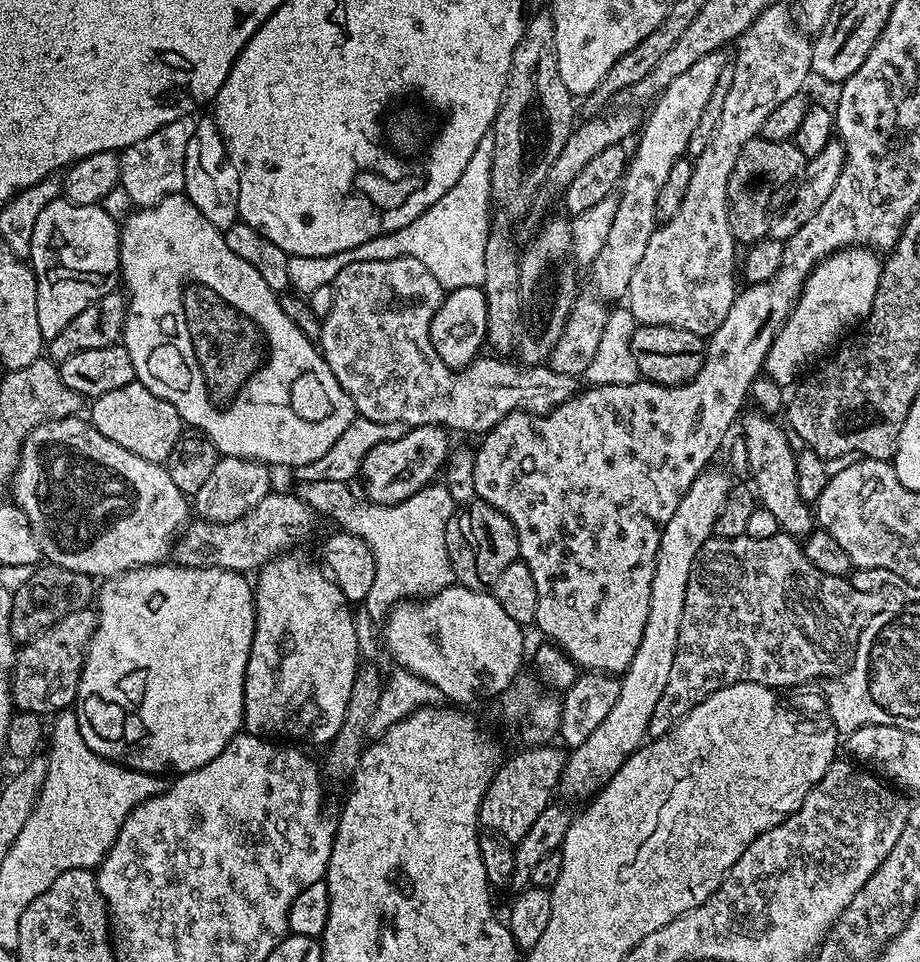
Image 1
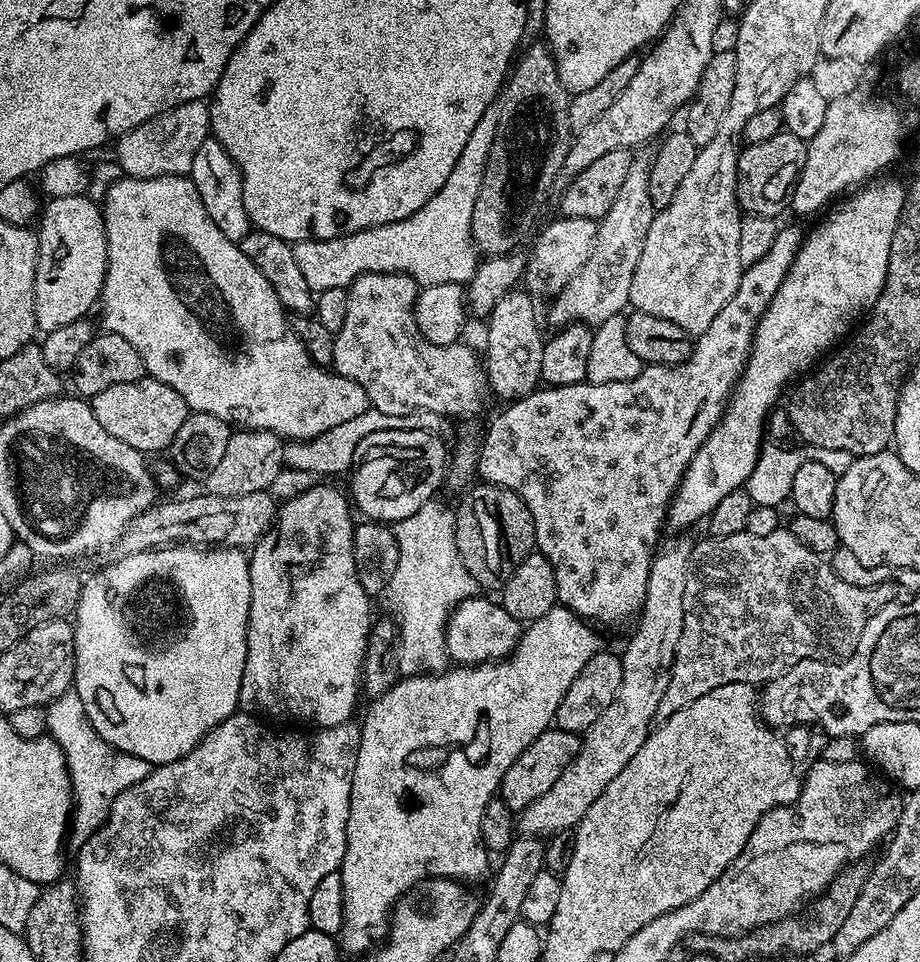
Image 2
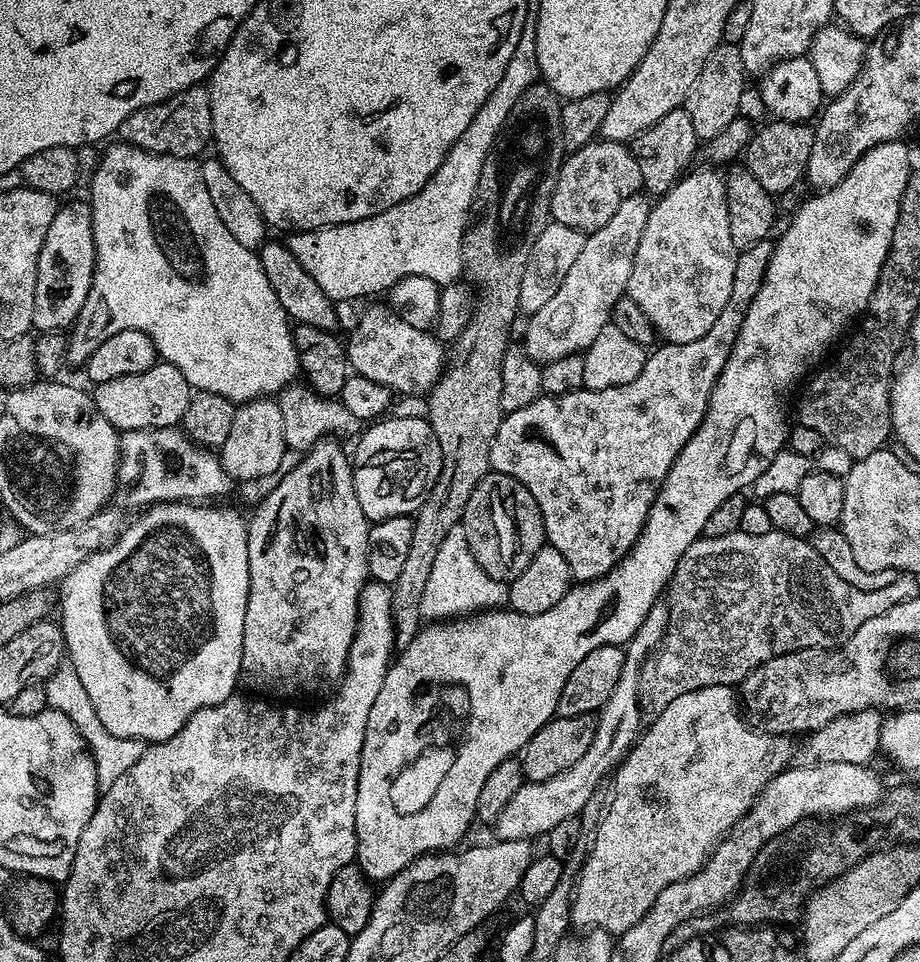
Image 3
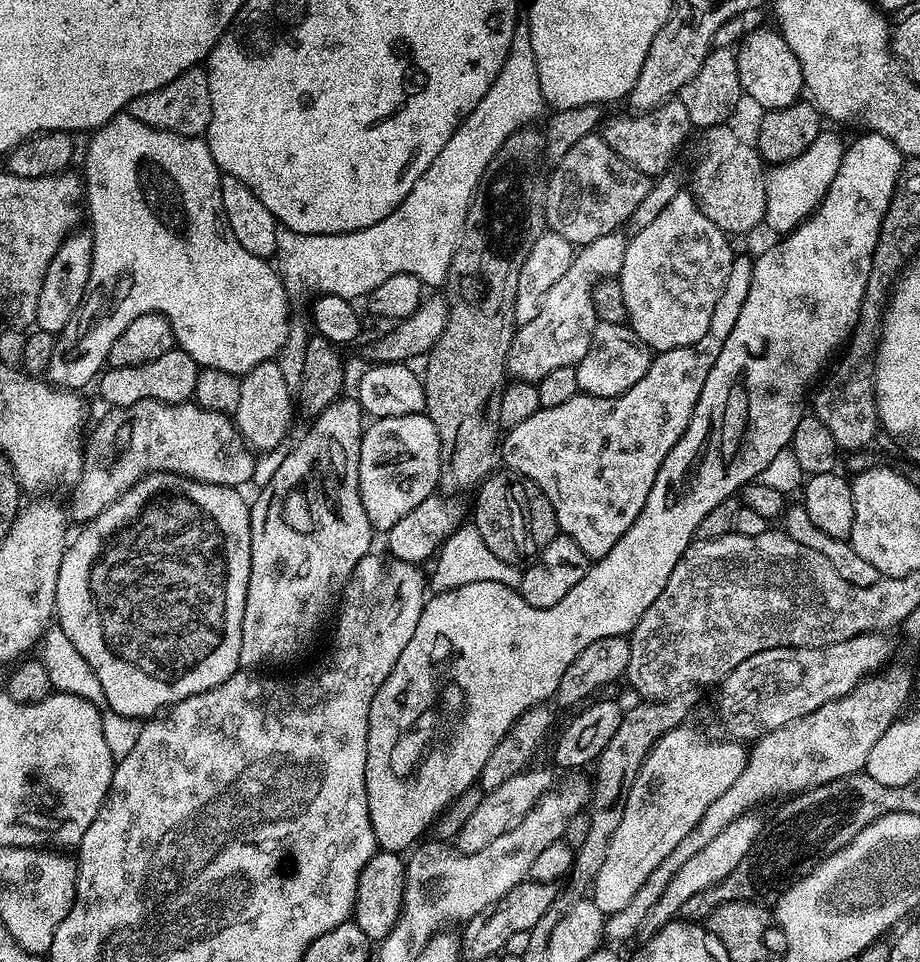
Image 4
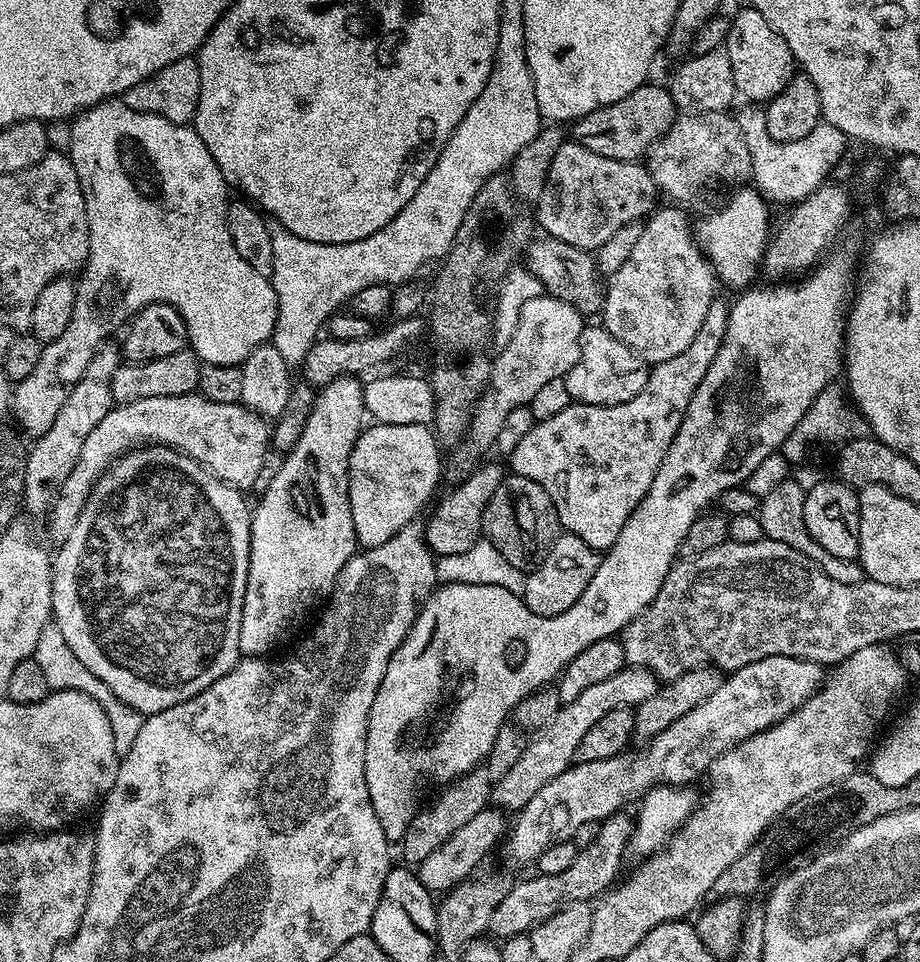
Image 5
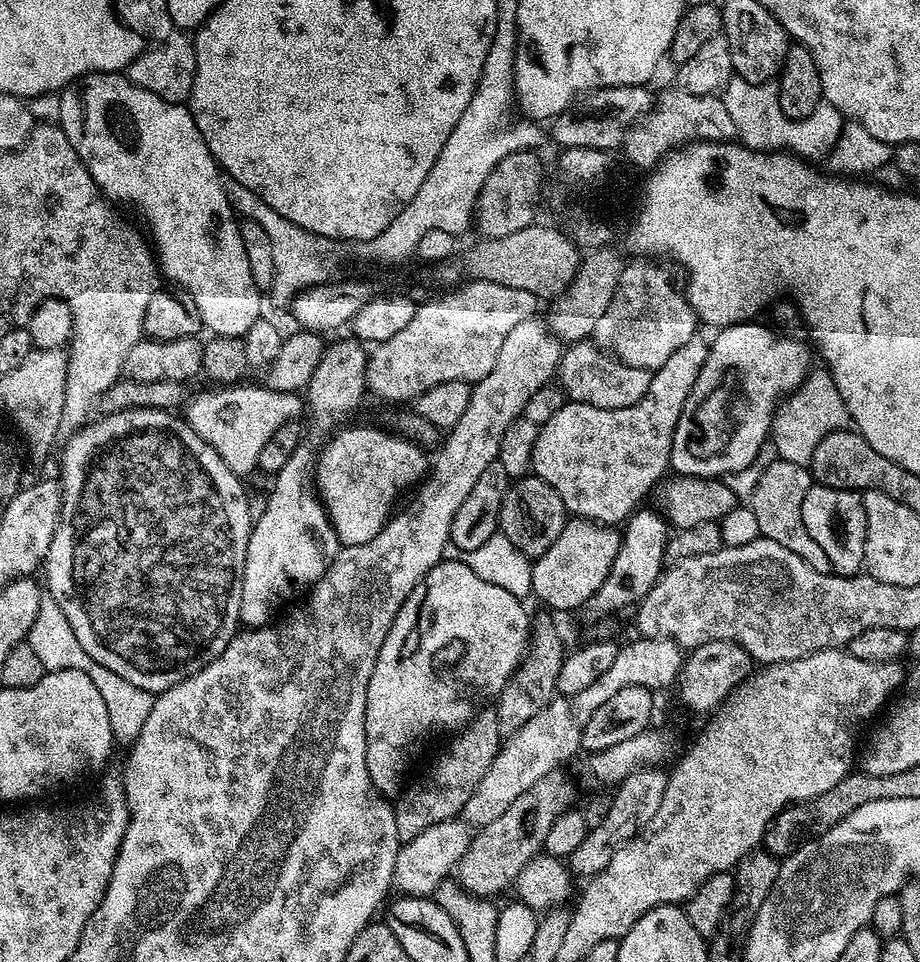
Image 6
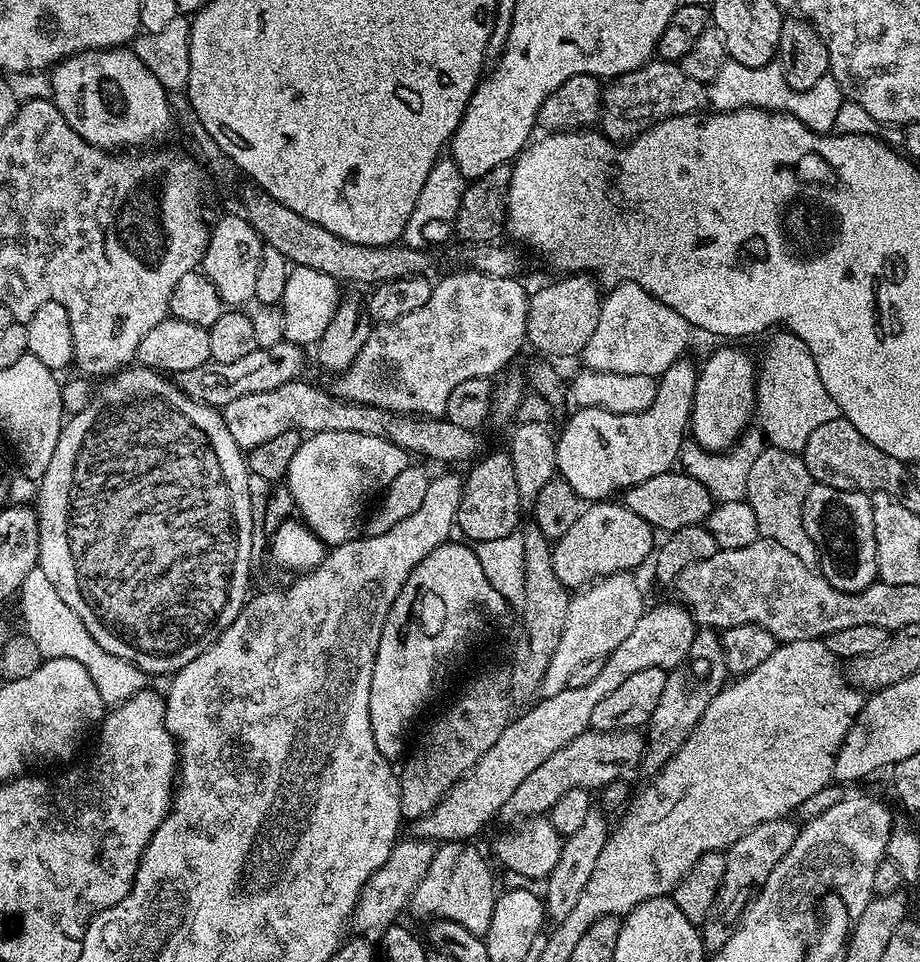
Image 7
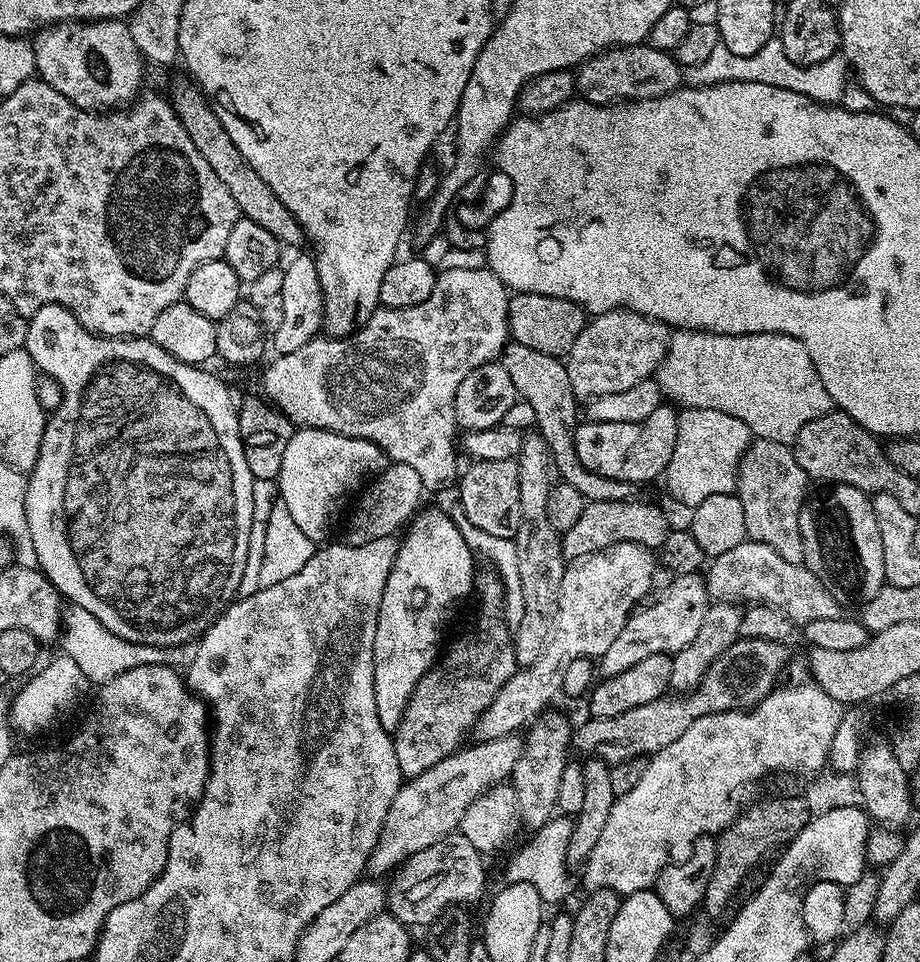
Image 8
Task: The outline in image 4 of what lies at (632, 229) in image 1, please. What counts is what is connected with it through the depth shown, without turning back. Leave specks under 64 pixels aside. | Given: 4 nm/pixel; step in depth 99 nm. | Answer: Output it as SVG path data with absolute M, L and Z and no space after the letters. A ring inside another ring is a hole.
M619 231L611 232L602 238L598 238L595 242L583 245L573 255L566 274L562 274L562 278L558 278L558 282L554 282L554 286L550 286L550 290L544 295L544 301L538 310L538 314L534 318L530 318L530 322L521 324L515 329L506 369L509 377L520 382L539 382L542 378L546 378L546 374L550 374L550 370L575 368L586 354L586 350L590 350L590 338L598 323L592 302L592 289L604 277L619 277L628 245L628 240L625 237L620 237L620 235Z

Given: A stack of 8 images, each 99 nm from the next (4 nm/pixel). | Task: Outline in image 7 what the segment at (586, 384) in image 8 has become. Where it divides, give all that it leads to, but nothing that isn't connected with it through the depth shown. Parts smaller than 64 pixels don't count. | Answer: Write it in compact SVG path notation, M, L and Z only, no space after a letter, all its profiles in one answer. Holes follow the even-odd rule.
M627 280L625 284L617 284L607 289L603 297L598 327L594 334L590 334L590 342L586 342L582 353L583 367L589 372L609 372L610 374L646 374L647 376L661 377L670 365L676 363L685 355L688 348L688 332L690 326L678 310L670 310L666 302L658 302L642 286Z

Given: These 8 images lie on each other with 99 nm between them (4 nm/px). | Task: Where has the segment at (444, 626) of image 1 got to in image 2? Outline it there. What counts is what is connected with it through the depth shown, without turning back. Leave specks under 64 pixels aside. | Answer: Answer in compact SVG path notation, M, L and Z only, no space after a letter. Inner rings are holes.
M477 594L458 604L448 618L445 629L445 646L449 661L460 666L475 666L494 660L503 660L516 649L522 631L521 621L515 620L495 599L483 600Z

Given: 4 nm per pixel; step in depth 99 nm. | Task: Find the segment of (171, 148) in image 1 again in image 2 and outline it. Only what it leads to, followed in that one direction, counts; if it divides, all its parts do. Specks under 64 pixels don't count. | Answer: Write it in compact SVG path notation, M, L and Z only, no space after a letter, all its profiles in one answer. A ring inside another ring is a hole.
M191 100L185 104L173 104L154 118L142 122L134 130L125 132L115 141L114 159L120 164L123 175L134 178L158 178L159 176L188 176L194 166L194 154L198 146L210 138L212 119L204 100Z

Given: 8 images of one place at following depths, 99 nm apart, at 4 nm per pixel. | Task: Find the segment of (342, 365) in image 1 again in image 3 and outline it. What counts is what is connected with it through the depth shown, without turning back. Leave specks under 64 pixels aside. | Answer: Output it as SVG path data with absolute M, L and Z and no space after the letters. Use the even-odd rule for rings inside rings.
M381 302L373 308L359 313L357 328L347 337L348 362L351 371L362 378L370 378L370 382L378 382L391 388L393 393L401 397L424 396L432 391L432 387L440 380L446 367L446 348L431 331L410 326L410 322L402 322L402 318L387 303Z

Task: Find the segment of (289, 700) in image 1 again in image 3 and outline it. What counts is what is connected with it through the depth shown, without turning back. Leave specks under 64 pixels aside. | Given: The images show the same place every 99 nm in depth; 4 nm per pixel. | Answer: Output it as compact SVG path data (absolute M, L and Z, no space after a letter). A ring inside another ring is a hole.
M325 438L317 441L312 448L303 453L303 459L294 466L294 470L290 470L285 477L280 478L276 489L271 490L270 494L266 494L264 499L255 505L252 520L247 521L248 525L248 601L246 602L246 622L244 623L244 633L242 634L242 662L240 663L240 680L256 694L267 694L272 698L284 698L280 696L304 696L307 692L328 692L331 693L333 689L339 685L340 681L344 679L344 669L348 667L348 655L350 654L350 642L354 642L354 634L356 633L356 619L358 618L358 606L360 605L360 595L364 589L365 584L369 583L370 577L368 574L368 530L370 521L364 516L364 508L358 506L358 494L354 490L354 478L352 477L352 470L354 467L353 461L344 453L344 448L339 444L341 441L336 438Z

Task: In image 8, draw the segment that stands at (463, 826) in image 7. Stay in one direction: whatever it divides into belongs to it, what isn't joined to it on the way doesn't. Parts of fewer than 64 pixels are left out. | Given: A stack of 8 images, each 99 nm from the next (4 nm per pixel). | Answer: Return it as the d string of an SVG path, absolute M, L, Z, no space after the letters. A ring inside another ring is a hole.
M696 572L686 574L678 578L670 590L659 593L655 599L649 608L641 607L633 611L626 626L622 626L618 633L618 638L614 638L614 643L606 649L606 654L598 657L601 677L622 674L622 670L630 670L634 662L642 662L642 658L650 658L650 654L672 656L694 642L698 630L702 630L702 618L706 618L710 603L705 577ZM519 735L483 740L473 745L473 748L461 747L460 751L438 762L438 766L432 766L430 770L401 783L398 794L394 794L394 802L390 802L390 810L386 812L378 846L368 859L366 872L369 877L387 877L405 860L418 854L418 850L426 850L426 846L442 842L442 838L459 829L462 814L466 814L468 807L482 793L511 777L522 751Z

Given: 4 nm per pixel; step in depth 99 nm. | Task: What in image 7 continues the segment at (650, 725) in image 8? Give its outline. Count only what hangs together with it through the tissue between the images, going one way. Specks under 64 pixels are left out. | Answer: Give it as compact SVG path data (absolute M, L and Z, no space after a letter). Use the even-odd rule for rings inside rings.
M591 730L578 734L562 750L554 750L538 770L533 770L528 777L510 794L510 798L504 803L504 812L515 818L531 818L541 814L547 814L566 794L566 790L586 788L589 790L601 790L608 783L627 777L627 772L639 769L640 760L644 757L646 740L639 731L631 732L593 732Z

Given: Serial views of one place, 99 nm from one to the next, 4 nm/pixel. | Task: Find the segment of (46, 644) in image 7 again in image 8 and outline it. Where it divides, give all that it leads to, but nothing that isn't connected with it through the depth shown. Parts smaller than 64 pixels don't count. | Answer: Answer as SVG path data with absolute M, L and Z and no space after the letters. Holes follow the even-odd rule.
M68 606L62 612L62 641L64 640L63 655L74 658L78 662L78 670L93 685L99 686L108 680L118 678L118 674L126 674L126 670L134 670L138 666L147 664L171 664L173 666L183 665L196 657L196 644L189 642L179 646L157 646L154 644L135 644L126 642L98 622L94 614L75 606Z

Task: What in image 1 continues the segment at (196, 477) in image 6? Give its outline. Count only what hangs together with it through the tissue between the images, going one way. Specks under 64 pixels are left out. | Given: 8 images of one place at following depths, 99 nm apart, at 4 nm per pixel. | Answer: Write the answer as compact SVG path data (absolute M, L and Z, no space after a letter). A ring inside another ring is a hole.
M161 562L149 564L147 568L132 568L129 572L105 579L101 584L104 585L98 588L98 623L84 656L84 669L78 682L74 705L86 746L90 746L94 754L114 760L136 772L179 774L206 766L206 762L212 762L218 754L222 754L222 750L226 750L228 743L244 728L246 662L250 658L250 646L254 642L256 629L256 601L249 577L242 572L221 568L185 568L183 564Z

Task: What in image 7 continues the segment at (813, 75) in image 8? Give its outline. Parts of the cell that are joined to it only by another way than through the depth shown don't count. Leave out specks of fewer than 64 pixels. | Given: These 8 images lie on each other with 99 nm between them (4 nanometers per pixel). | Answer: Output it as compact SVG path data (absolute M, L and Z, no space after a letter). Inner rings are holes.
M725 60L718 74L706 85L708 104L718 112L733 112L739 108L767 108L769 112L789 112L798 118L811 132L828 134L833 131L840 107L846 104L844 91L834 82L831 74L818 78L810 90L794 90L786 82L786 74L778 62L766 66L742 66L742 62Z

